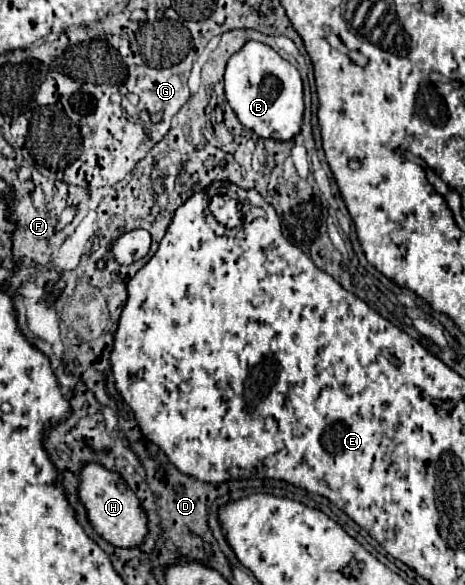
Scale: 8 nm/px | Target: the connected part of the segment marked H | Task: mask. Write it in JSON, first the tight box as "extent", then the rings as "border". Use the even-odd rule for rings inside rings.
{"extent":[79,462,147,548],"border":[[[87,462],[81,468],[81,482],[79,482],[79,500],[83,502],[87,510],[87,518],[93,526],[93,530],[119,548],[133,548],[143,542],[143,536],[147,534],[147,516],[133,494],[133,490],[125,484],[125,480],[111,472],[97,462]]]}

